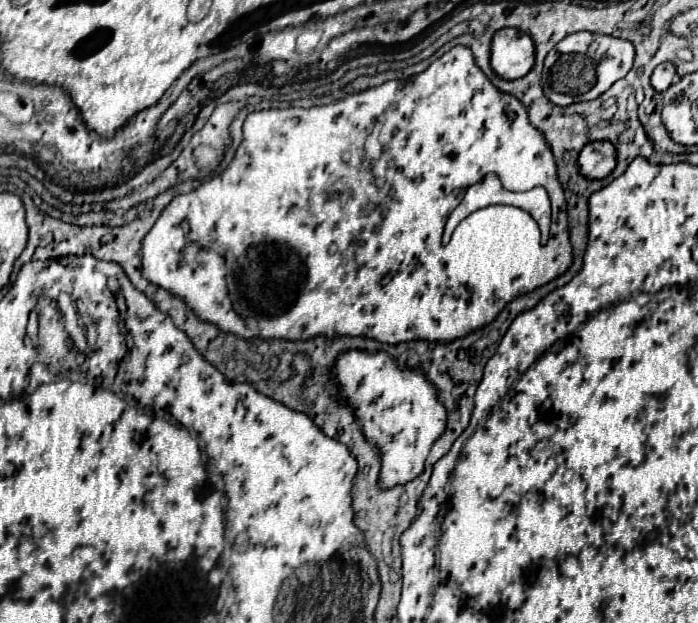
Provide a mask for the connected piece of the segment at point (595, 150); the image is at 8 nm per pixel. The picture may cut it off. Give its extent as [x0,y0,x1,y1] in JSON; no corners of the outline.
[579,141,617,179]

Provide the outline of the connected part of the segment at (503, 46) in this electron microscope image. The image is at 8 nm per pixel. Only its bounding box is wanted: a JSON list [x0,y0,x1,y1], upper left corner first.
[491,29,533,79]

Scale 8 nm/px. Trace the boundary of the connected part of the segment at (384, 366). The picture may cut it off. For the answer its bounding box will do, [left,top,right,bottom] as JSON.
[333,351,445,487]

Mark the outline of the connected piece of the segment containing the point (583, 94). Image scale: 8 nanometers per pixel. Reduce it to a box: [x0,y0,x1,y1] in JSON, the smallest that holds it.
[541,31,635,107]

